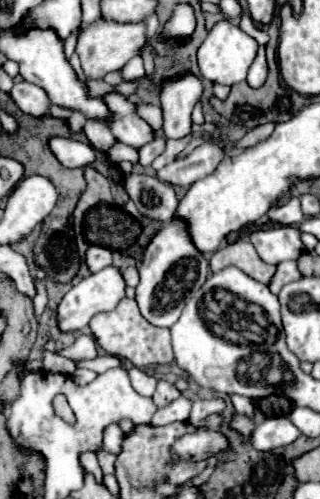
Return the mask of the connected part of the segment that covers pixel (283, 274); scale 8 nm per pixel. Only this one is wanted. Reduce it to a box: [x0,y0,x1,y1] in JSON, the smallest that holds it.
[268,261,302,295]

